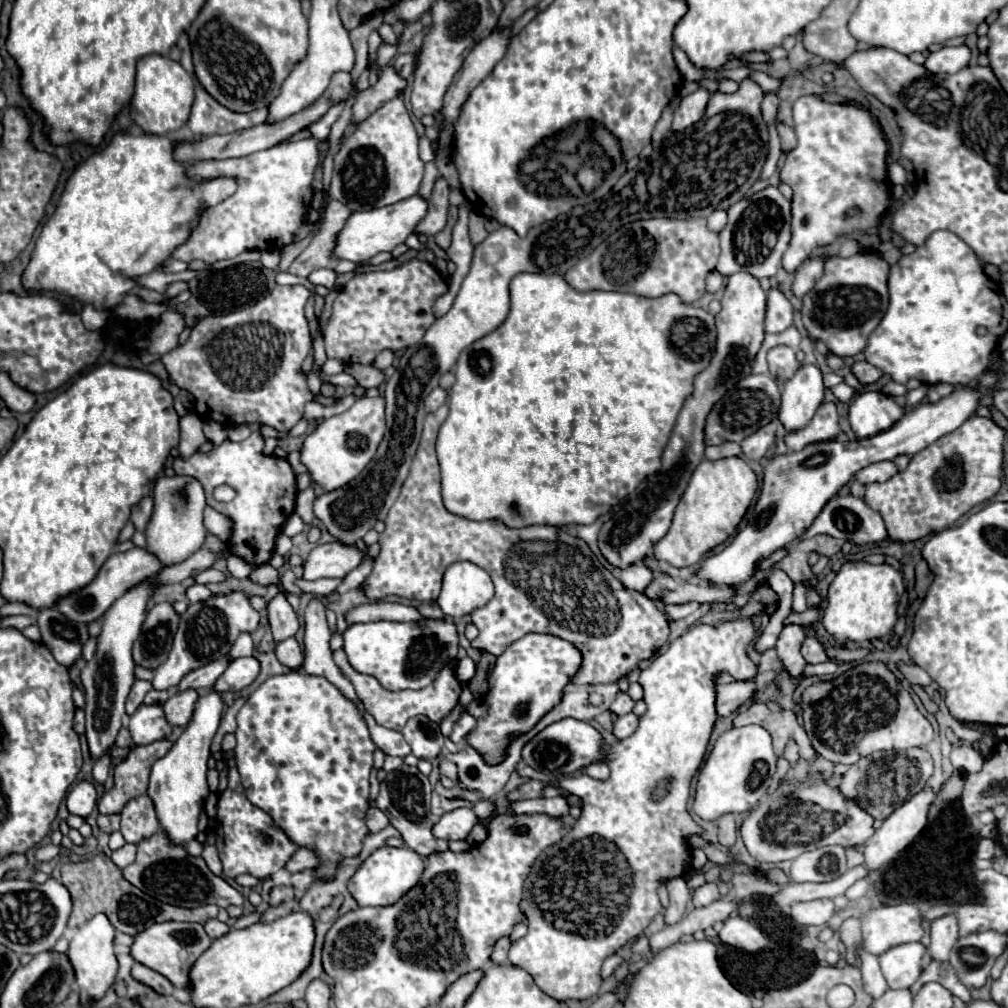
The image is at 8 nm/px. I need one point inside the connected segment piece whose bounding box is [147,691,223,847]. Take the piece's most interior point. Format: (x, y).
(177, 785)

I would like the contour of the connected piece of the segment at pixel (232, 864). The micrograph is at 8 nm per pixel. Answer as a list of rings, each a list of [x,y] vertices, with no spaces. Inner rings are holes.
[[[235,767],[229,769],[227,789],[219,795],[215,837],[225,877],[237,877],[241,873],[249,873],[255,875],[257,879],[267,879],[275,871],[283,869],[285,863],[291,859],[291,855],[297,851],[297,845],[283,833],[283,829],[277,827],[275,821],[265,811],[249,803],[241,785],[241,777]]]

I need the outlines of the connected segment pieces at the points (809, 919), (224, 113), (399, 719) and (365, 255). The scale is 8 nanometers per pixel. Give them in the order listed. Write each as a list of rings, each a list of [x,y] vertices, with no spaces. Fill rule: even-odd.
[[[831,899],[795,903],[791,907],[791,917],[803,925],[827,925],[829,919],[835,915],[835,905]]]
[[[197,85],[187,127],[193,135],[223,135],[229,131],[241,131],[245,127],[255,127],[265,119],[267,109],[257,109],[251,113],[229,111],[227,107],[219,105],[201,85]]]
[[[343,649],[335,651],[335,653],[333,653],[333,659],[335,659],[337,667],[345,673],[345,677],[353,683],[353,687],[355,687],[359,699],[365,703],[367,711],[371,711],[371,715],[375,717],[375,721],[377,721],[379,725],[387,727],[387,729],[401,731],[403,725],[407,723],[407,719],[411,719],[413,715],[425,715],[425,717],[429,717],[431,721],[439,723],[439,721],[457,705],[457,699],[459,699],[457,693],[461,693],[461,683],[459,683],[457,677],[453,675],[455,661],[453,661],[451,665],[447,665],[447,667],[439,673],[439,677],[437,677],[429,687],[419,689],[419,691],[397,691],[397,693],[393,693],[393,691],[383,689],[375,677],[363,675],[363,673],[359,673],[359,671],[355,671],[355,669],[349,665],[349,661],[347,661],[347,657],[345,657],[345,653],[343,653]]]
[[[415,195],[389,207],[353,213],[337,237],[333,255],[339,259],[349,259],[353,263],[363,263],[379,253],[391,253],[397,245],[405,243],[405,239],[413,233],[417,223],[421,223],[421,219],[425,217],[425,207],[429,207],[427,199],[423,199],[421,195]]]

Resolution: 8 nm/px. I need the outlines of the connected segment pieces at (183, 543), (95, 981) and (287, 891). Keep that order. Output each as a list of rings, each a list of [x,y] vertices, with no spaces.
[[[159,477],[153,487],[153,517],[147,525],[147,549],[153,551],[165,565],[181,563],[189,559],[195,551],[201,549],[205,541],[205,527],[203,527],[203,509],[205,509],[205,495],[203,487],[193,477]]]
[[[95,915],[91,921],[87,921],[77,929],[75,937],[69,943],[67,955],[69,955],[69,961],[73,963],[75,985],[79,991],[81,1007],[89,1007],[93,1001],[99,1001],[115,981],[117,959],[113,955],[113,935],[115,935],[115,929],[109,923],[109,919],[105,915]]]
[[[273,887],[271,889],[271,899],[269,899],[269,905],[279,905],[283,901],[291,901],[295,895],[293,895],[293,887]]]

